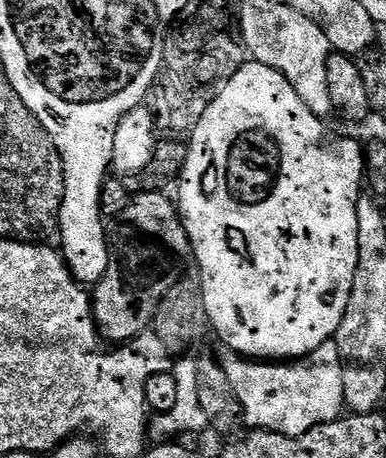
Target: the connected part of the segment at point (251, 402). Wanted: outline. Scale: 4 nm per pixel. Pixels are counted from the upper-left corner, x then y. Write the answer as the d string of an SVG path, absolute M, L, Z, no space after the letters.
M331 340L326 342L320 348L316 348L311 354L307 354L305 358L301 360L290 360L285 364L275 364L270 360L251 360L243 358L240 354L235 354L233 350L227 350L225 348L219 349L219 354L216 354L217 361L221 362L224 372L228 376L228 380L232 382L232 388L236 392L236 396L240 400L242 405L242 416L245 425L250 428L257 428L260 430L271 430L277 434L287 434L288 436L296 437L298 434L308 432L312 428L316 428L320 424L325 422L332 422L335 418L339 417L343 413L344 403L342 400L342 367L343 363L338 356L338 344L337 341Z

